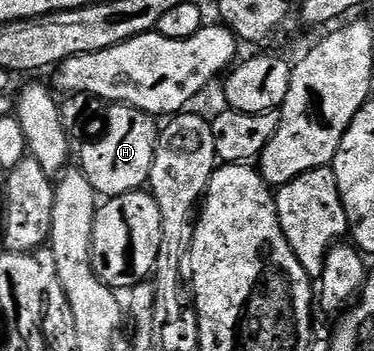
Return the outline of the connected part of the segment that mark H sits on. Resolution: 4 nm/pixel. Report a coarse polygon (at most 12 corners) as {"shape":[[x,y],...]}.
{"shape":[[107,108],[103,135],[79,148],[97,196],[148,183],[153,116]]}

